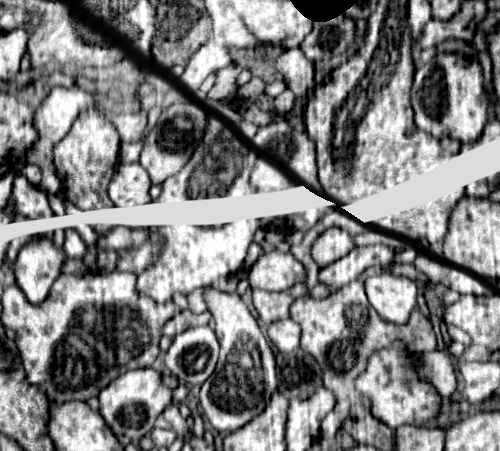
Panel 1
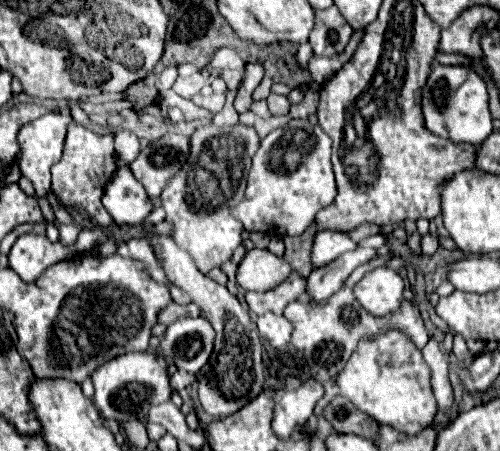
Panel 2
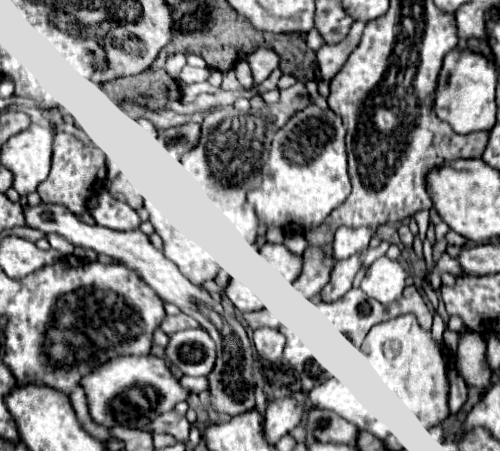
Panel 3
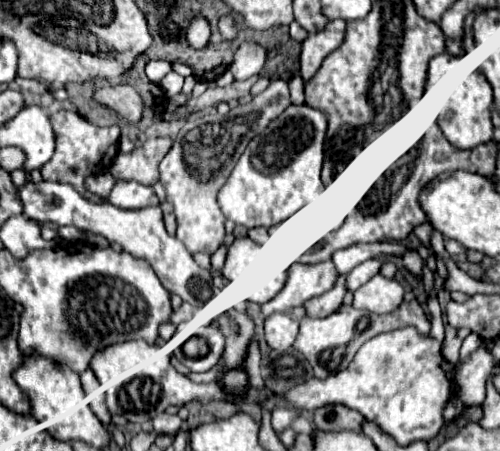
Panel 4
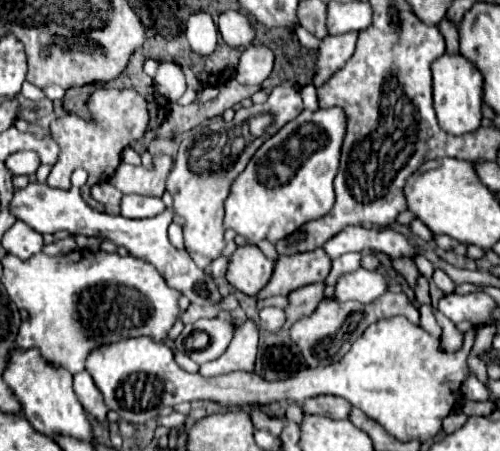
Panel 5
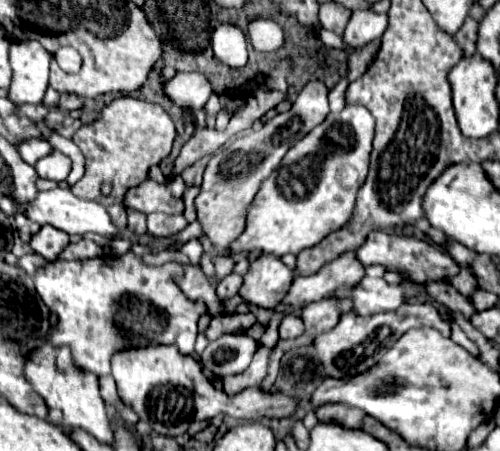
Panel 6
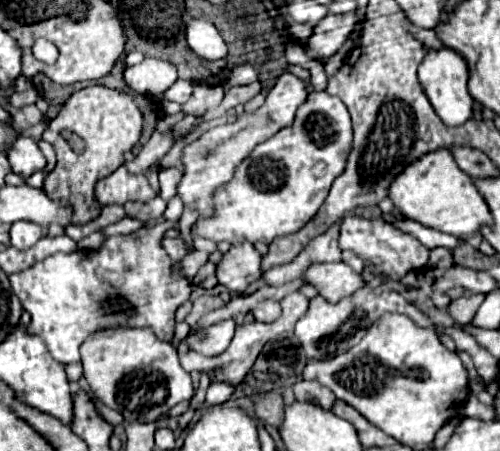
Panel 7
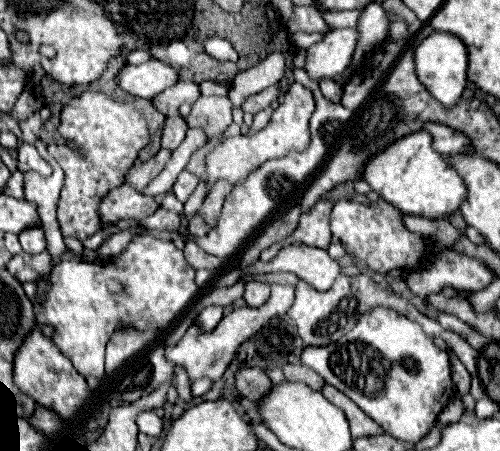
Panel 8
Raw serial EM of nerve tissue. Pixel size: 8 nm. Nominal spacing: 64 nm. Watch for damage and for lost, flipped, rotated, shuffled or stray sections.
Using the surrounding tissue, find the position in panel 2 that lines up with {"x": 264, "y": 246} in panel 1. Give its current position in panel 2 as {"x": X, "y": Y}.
{"x": 256, "y": 246}

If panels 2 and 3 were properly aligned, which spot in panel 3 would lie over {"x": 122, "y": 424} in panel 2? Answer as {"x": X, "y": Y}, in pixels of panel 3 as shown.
{"x": 120, "y": 433}

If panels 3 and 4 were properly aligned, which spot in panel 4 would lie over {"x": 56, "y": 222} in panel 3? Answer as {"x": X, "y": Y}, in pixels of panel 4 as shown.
{"x": 63, "y": 207}

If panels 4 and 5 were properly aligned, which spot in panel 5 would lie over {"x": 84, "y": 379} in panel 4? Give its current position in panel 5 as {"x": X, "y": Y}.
{"x": 82, "y": 383}

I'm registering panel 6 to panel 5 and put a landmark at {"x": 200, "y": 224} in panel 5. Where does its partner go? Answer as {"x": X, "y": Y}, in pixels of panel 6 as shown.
{"x": 220, "y": 240}

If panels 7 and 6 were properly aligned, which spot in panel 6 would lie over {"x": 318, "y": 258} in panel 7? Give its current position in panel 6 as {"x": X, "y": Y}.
{"x": 345, "y": 270}

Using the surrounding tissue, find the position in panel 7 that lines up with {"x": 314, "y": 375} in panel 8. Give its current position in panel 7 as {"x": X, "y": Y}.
{"x": 318, "y": 387}

